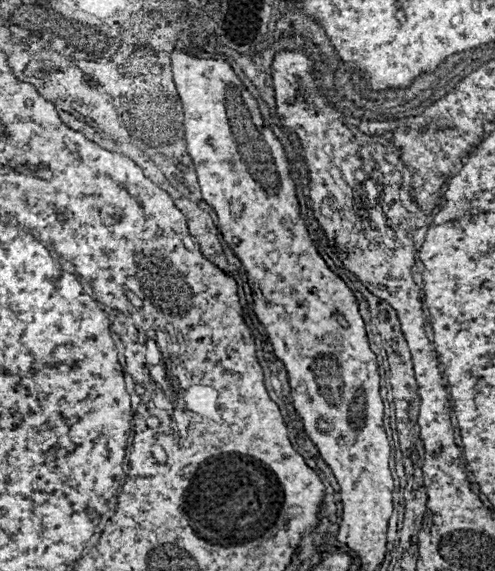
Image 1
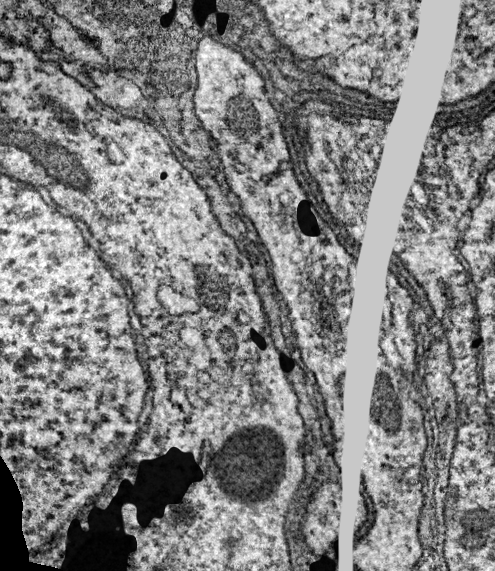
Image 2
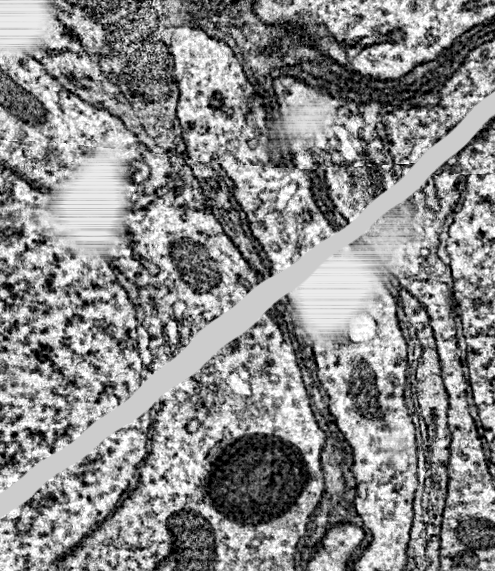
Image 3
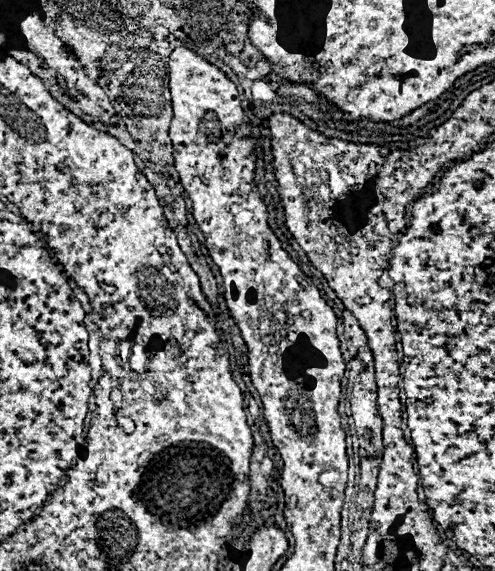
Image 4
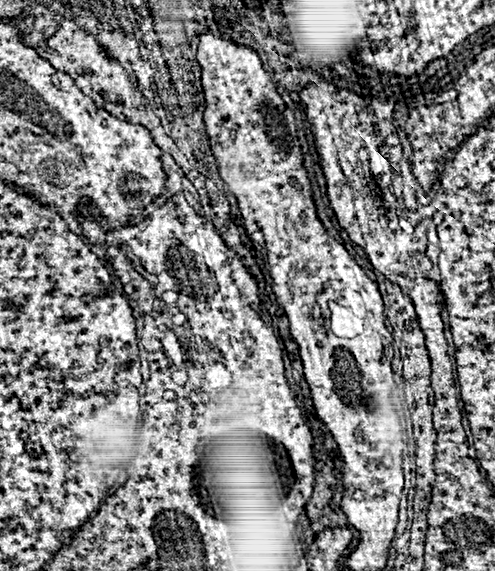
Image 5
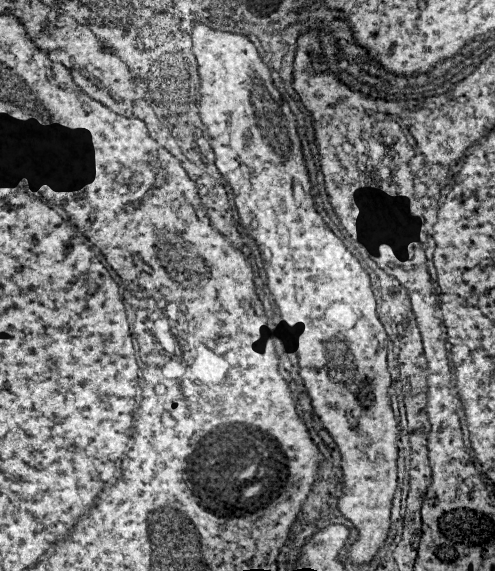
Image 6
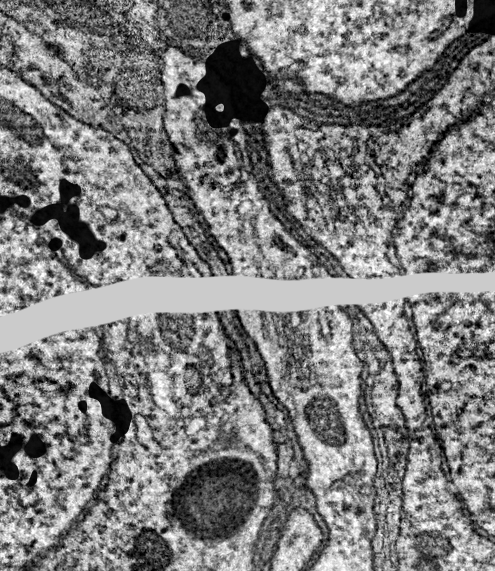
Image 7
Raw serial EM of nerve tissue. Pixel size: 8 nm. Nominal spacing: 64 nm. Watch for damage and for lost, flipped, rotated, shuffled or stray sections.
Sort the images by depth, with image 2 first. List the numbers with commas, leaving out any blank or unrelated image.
2, 7, 4, 3, 5, 6, 1

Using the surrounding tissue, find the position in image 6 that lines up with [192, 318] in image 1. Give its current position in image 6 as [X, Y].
[204, 288]

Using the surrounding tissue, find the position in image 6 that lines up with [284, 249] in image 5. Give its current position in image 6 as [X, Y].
[277, 242]

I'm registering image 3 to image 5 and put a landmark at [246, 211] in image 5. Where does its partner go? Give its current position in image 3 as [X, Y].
[249, 200]

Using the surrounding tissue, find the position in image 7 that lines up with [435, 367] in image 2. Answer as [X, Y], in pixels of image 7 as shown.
[378, 391]

